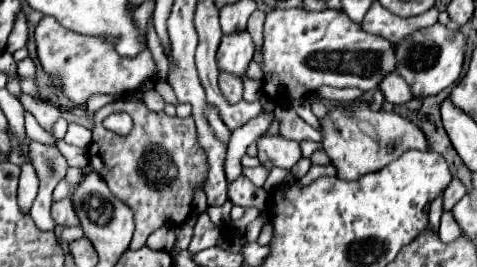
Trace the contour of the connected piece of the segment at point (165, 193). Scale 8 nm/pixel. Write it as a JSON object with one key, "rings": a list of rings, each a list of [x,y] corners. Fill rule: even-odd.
{"rings":[[[141,100],[123,102],[117,110],[127,112],[133,118],[133,130],[121,138],[107,132],[101,124],[103,116],[109,114],[109,104],[93,112],[93,138],[87,148],[89,166],[97,170],[109,184],[111,192],[125,204],[135,208],[135,234],[129,244],[131,250],[145,246],[149,234],[161,226],[181,226],[193,210],[195,188],[205,182],[207,156],[197,144],[197,130],[193,118],[167,116],[163,112],[151,112]]]}

